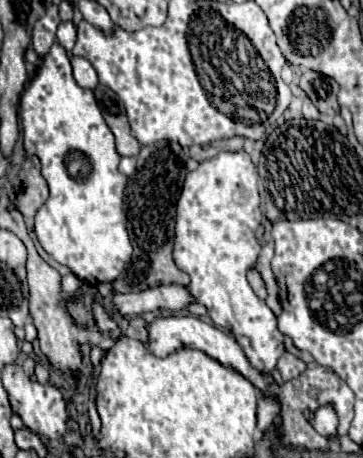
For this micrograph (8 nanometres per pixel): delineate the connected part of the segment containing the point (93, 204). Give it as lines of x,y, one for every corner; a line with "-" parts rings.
55,42
47,52
47,56
43,58
37,76
23,94
25,102
21,96
19,110
21,110
21,124
25,118
23,128
25,154
39,158
41,174
49,184
49,198
35,214
37,240
53,260
67,266
81,282
89,286
97,286
101,282
113,282
133,254
133,246
127,231
127,210
123,202
127,178
117,168
121,156
115,150
115,138
101,116
93,92
77,86
67,52
59,42

